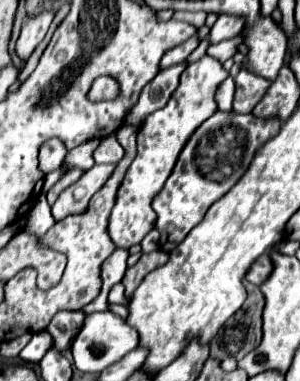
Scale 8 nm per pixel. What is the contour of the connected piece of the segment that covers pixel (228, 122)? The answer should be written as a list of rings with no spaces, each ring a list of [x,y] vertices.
[[[217,111],[209,117],[183,147],[173,173],[169,175],[163,191],[153,199],[153,209],[157,213],[157,231],[161,233],[159,247],[163,251],[173,251],[187,233],[201,223],[207,209],[221,199],[247,171],[255,151],[269,139],[273,139],[281,129],[279,119],[259,119],[241,113]]]

